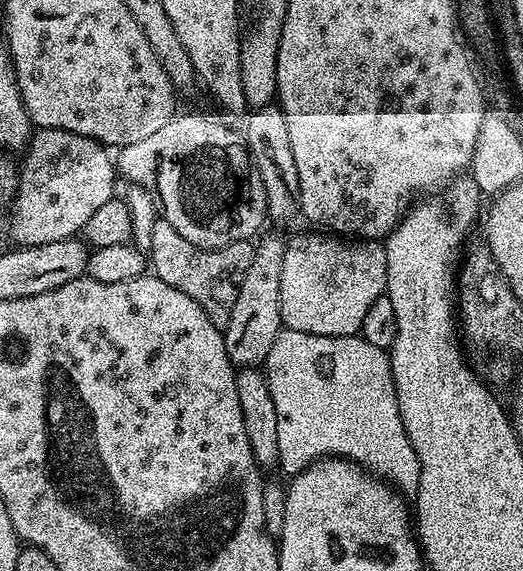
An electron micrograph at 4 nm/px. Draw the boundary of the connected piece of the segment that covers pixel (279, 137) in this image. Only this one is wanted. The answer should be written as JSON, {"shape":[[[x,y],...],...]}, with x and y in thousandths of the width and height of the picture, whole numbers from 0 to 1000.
{"shape":[[[530,182],[486,191],[468,210],[465,247],[476,259],[476,271],[484,277],[484,291],[495,301],[511,336],[512,380],[520,387],[524,382],[530,389],[553,389],[572,375],[568,350],[572,301],[564,301],[564,271],[556,266],[556,236],[549,231],[549,210],[541,203],[535,184]]]}

